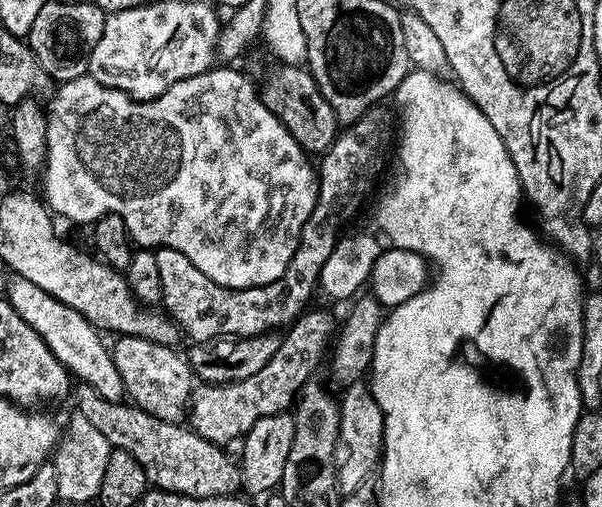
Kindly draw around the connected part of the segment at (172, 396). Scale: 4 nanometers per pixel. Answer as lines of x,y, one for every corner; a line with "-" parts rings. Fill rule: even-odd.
123,334
112,342
112,357
116,372
120,372
129,401
160,420
181,423
190,409
196,379
194,370
179,351
172,346
156,344
140,336

